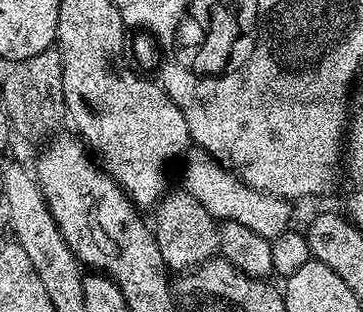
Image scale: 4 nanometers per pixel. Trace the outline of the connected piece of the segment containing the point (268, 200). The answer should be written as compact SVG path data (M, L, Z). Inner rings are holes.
M198 147L192 148L186 154L183 163L182 188L186 189L189 195L193 195L193 199L197 199L197 203L201 203L201 207L205 207L205 211L209 211L209 215L214 217L216 222L242 223L244 227L250 227L253 231L257 231L257 235L268 239L292 228L290 200L274 197L249 187L226 165L220 165L215 158Z

